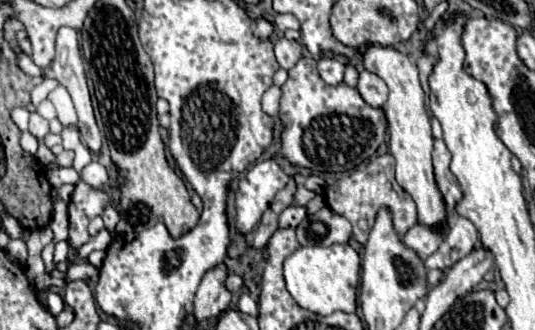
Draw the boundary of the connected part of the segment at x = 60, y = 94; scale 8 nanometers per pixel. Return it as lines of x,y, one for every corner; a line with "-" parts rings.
63,86
53,88
49,94
49,100
53,102
53,106
57,110
57,118
61,120
61,124
75,124
77,122
77,114
75,114
71,96

